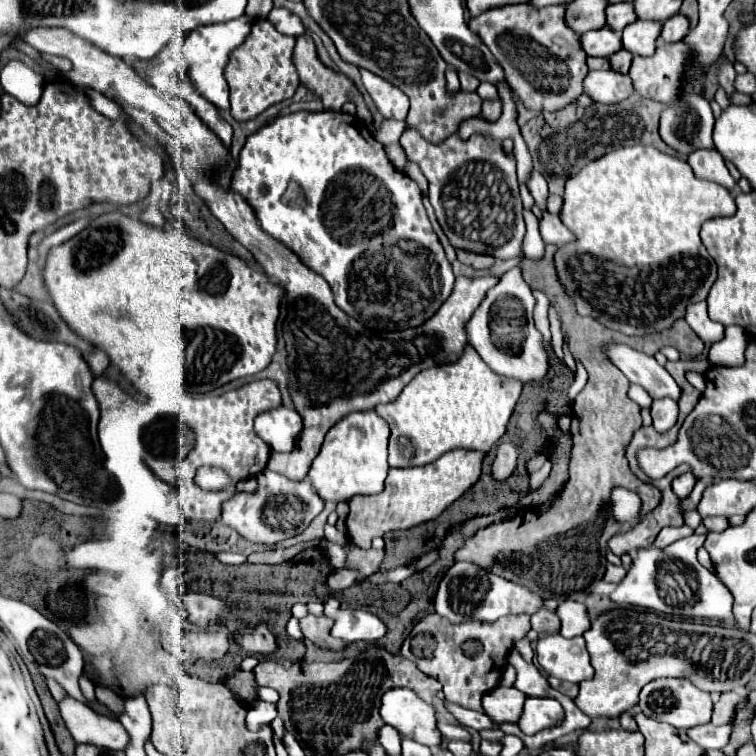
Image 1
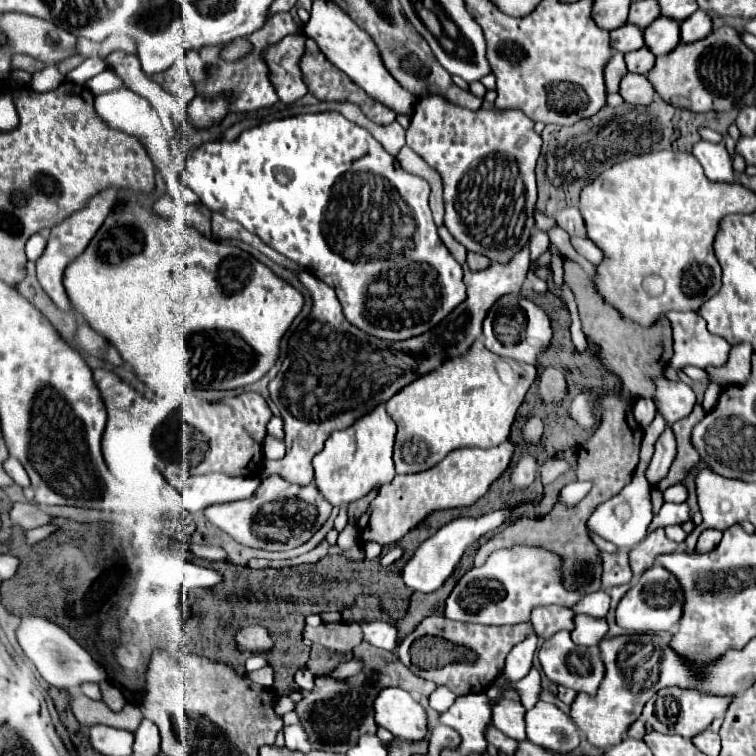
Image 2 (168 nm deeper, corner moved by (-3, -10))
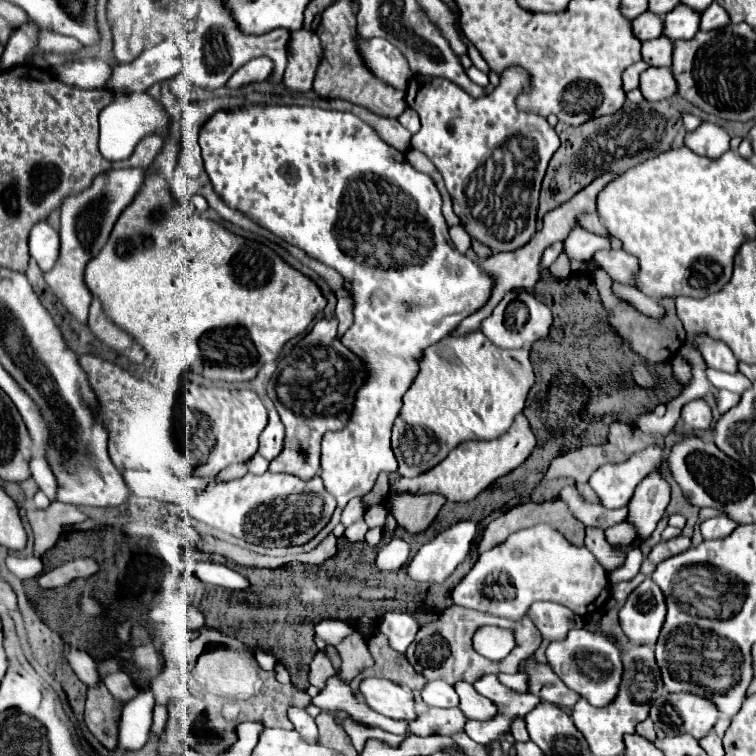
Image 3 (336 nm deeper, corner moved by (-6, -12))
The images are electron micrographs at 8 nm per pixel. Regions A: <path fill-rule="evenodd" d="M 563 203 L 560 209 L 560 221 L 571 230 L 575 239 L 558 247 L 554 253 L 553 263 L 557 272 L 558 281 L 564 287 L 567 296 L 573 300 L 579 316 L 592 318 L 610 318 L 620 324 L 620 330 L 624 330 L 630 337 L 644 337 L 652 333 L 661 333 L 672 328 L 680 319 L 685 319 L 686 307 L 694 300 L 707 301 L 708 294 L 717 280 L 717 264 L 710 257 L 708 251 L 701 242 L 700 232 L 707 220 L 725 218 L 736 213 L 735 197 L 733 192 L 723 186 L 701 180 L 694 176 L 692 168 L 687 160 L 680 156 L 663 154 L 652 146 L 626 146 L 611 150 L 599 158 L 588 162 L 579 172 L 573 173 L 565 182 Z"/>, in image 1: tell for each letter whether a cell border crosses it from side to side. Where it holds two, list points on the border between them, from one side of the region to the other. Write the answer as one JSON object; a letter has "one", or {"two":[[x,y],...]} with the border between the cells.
{"A":"one"}

